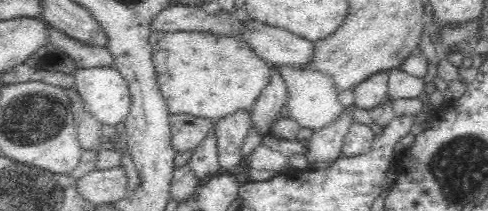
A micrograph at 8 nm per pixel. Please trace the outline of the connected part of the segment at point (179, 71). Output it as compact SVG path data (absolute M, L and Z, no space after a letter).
M168 32L153 46L153 61L159 89L166 99L169 114L190 114L216 122L238 111L252 110L256 99L270 82L270 64L242 40L201 32Z

